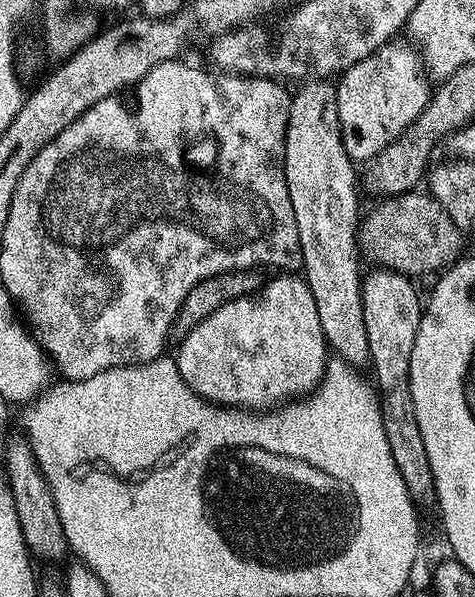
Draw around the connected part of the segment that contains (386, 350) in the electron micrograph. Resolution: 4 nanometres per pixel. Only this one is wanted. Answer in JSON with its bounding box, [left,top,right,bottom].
[361,268,436,503]

